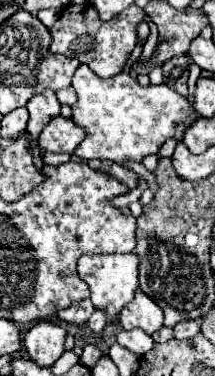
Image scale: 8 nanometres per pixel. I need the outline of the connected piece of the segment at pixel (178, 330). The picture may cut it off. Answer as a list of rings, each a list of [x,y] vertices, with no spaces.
[[[179,321],[173,327],[173,337],[175,339],[191,339],[199,333],[199,325],[195,321]]]

